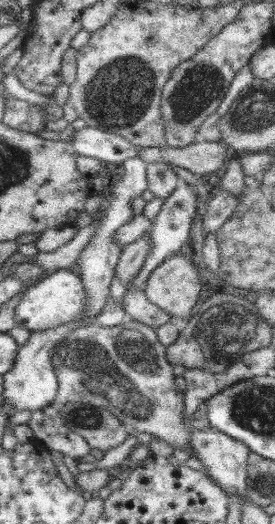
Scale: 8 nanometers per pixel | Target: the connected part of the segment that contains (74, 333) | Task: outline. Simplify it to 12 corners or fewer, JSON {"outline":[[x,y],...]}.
{"outline":[[75,327],[53,405],[106,408],[185,451],[186,382],[153,327]]}

